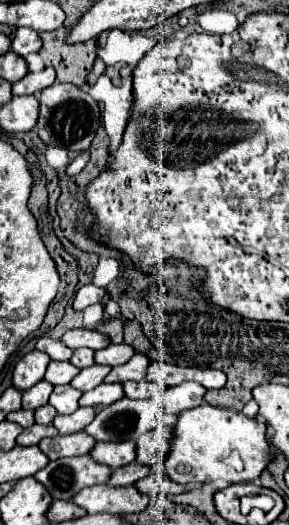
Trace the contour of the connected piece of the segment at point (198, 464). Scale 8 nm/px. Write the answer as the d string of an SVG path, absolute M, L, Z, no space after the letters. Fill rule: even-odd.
M202 404L192 410L184 410L178 414L178 422L174 424L174 436L170 438L170 450L164 460L164 468L172 482L182 486L190 486L196 482L216 482L224 480L230 484L252 482L260 476L260 472L268 466L268 440L266 440L266 426L256 422L254 418L244 416L242 412L214 408L210 404Z

